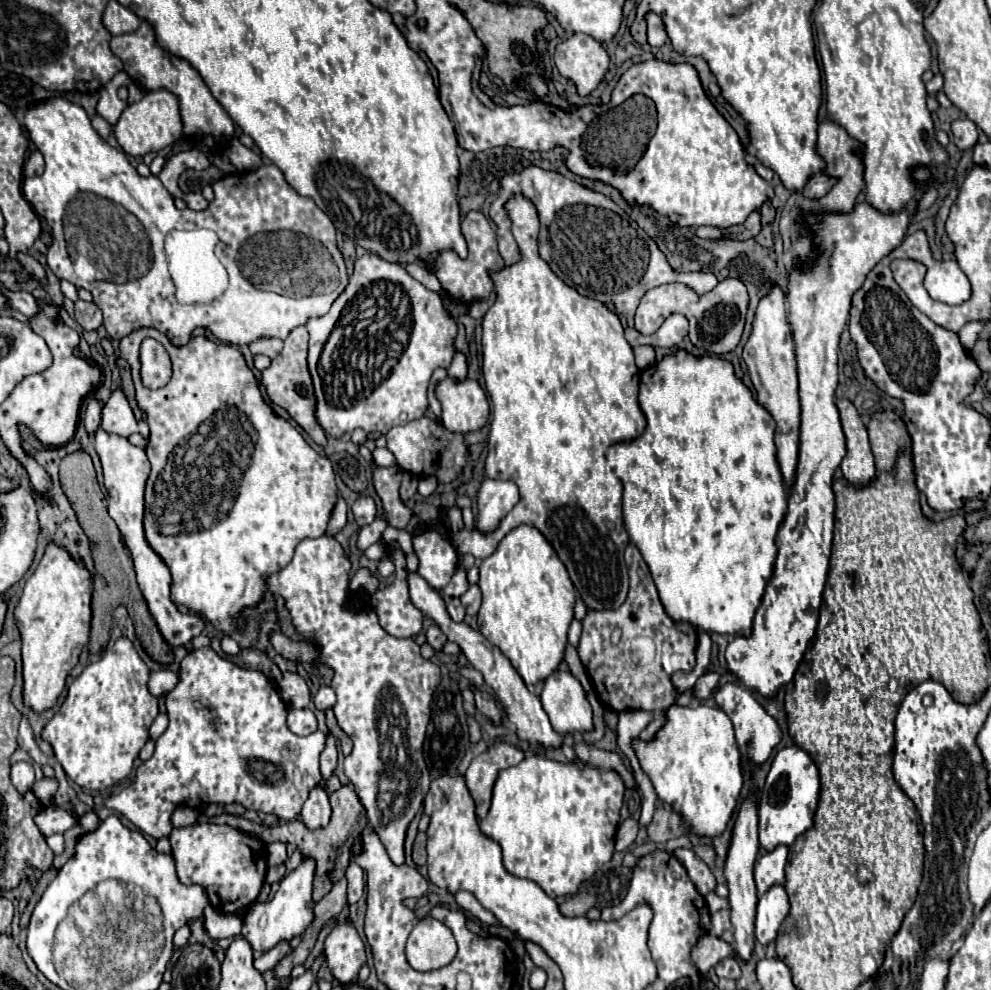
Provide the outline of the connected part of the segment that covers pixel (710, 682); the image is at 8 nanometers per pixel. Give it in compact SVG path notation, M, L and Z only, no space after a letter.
M706 673L706 675L702 675L702 677L696 681L696 685L694 685L696 697L702 699L702 701L710 699L710 693L714 691L714 687L716 687L718 683L720 683L720 675L716 675L716 673Z

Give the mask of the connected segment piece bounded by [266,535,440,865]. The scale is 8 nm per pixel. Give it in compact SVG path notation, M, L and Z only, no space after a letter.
M324 535L318 539L304 539L296 547L290 565L278 573L272 573L266 579L266 589L284 597L294 629L304 641L316 645L318 649L316 661L334 669L332 689L338 695L334 715L338 719L338 725L344 729L344 733L354 741L352 755L344 759L344 773L354 785L368 813L370 825L374 827L380 841L384 843L390 859L396 865L402 865L406 827L418 813L424 795L428 793L430 787L430 777L422 755L422 743L430 719L432 693L440 681L440 667L420 655L420 645L414 639L396 639L388 635L380 627L374 609L358 611L356 607L346 607L350 603L350 591L348 591L350 569L352 569L350 559L346 557L342 545L334 541L332 535Z

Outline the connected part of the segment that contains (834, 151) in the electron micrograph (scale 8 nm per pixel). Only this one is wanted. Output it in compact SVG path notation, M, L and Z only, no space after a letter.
M824 121L818 127L818 143L816 143L816 153L824 159L826 167L824 167L824 175L834 177L836 183L832 185L832 189L820 197L820 199L808 199L808 197L800 197L798 199L798 207L804 207L804 211L852 211L852 207L856 205L856 197L860 195L860 191L864 189L864 177L862 177L862 161L860 155L856 153L860 149L860 143L850 139L848 133L838 127L836 123Z

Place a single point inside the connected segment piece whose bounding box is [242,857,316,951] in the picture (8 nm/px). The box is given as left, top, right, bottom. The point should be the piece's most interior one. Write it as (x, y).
(289, 912)

